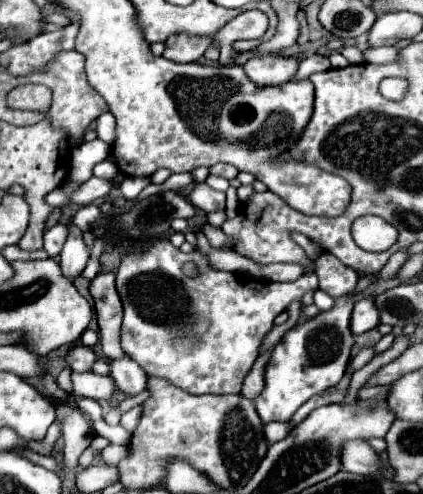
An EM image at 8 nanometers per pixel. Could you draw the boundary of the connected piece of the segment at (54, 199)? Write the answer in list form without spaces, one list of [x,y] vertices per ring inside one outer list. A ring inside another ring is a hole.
[[[64,182],[60,190],[54,190],[54,192],[50,192],[50,194],[46,196],[46,204],[54,206],[54,208],[58,208],[58,206],[66,204],[66,202],[68,202],[70,192],[72,192],[76,186],[78,186],[78,184],[74,184],[74,182]]]

